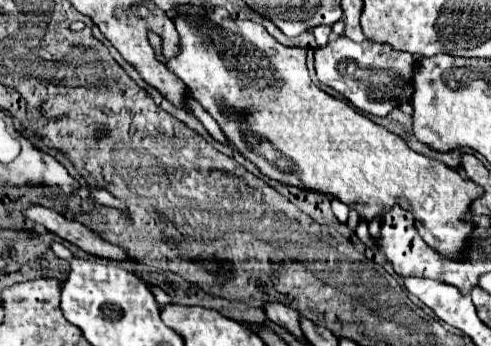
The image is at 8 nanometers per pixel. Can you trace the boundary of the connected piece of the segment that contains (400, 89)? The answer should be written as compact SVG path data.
M337 37L325 47L315 49L315 71L319 83L341 93L357 109L379 117L387 117L401 103L409 103L413 95L413 67L417 67L417 59L411 53L401 53L369 39L353 43L349 37Z

